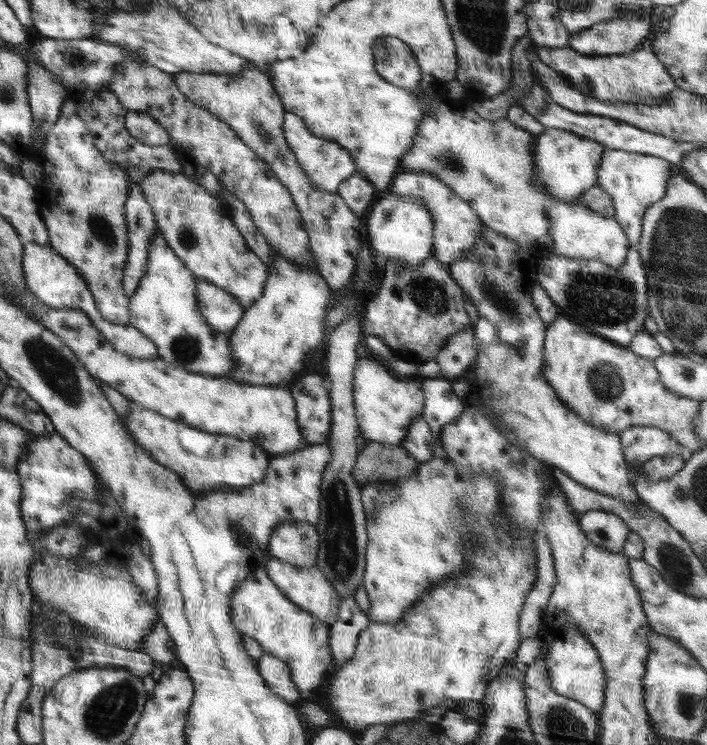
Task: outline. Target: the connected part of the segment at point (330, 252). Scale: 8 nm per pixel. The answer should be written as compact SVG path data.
M246 63L244 69L238 75L224 75L216 73L196 74L194 72L182 71L173 77L177 87L186 95L186 98L202 107L204 110L216 115L219 119L229 124L234 132L275 172L278 180L290 191L293 201L299 208L304 231L308 234L313 260L320 271L325 282L336 292L346 284L352 282L356 267L356 256L358 255L362 232L360 232L359 216L348 208L343 198L337 193L332 193L320 187L312 185L312 181L306 177L306 173L300 167L294 151L286 142L283 129L284 106L279 94L272 88L271 80L266 73L260 71L256 65Z

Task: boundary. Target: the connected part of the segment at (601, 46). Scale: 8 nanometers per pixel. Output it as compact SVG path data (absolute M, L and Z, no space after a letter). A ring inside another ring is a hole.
M651 18L598 22L570 36L568 47L585 55L604 56L634 51L650 34Z

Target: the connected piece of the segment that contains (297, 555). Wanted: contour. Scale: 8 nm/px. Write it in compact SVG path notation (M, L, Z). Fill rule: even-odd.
M302 521L282 522L270 533L268 550L276 559L297 567L316 565L318 533L315 525Z

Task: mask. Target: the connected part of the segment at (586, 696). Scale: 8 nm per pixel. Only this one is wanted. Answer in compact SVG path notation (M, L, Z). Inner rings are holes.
M568 625L568 629L563 634L556 636L544 661L548 665L550 687L554 689L554 692L574 699L596 713L604 707L604 690L606 690L604 667L602 667L596 647L590 643L590 639L582 631Z

